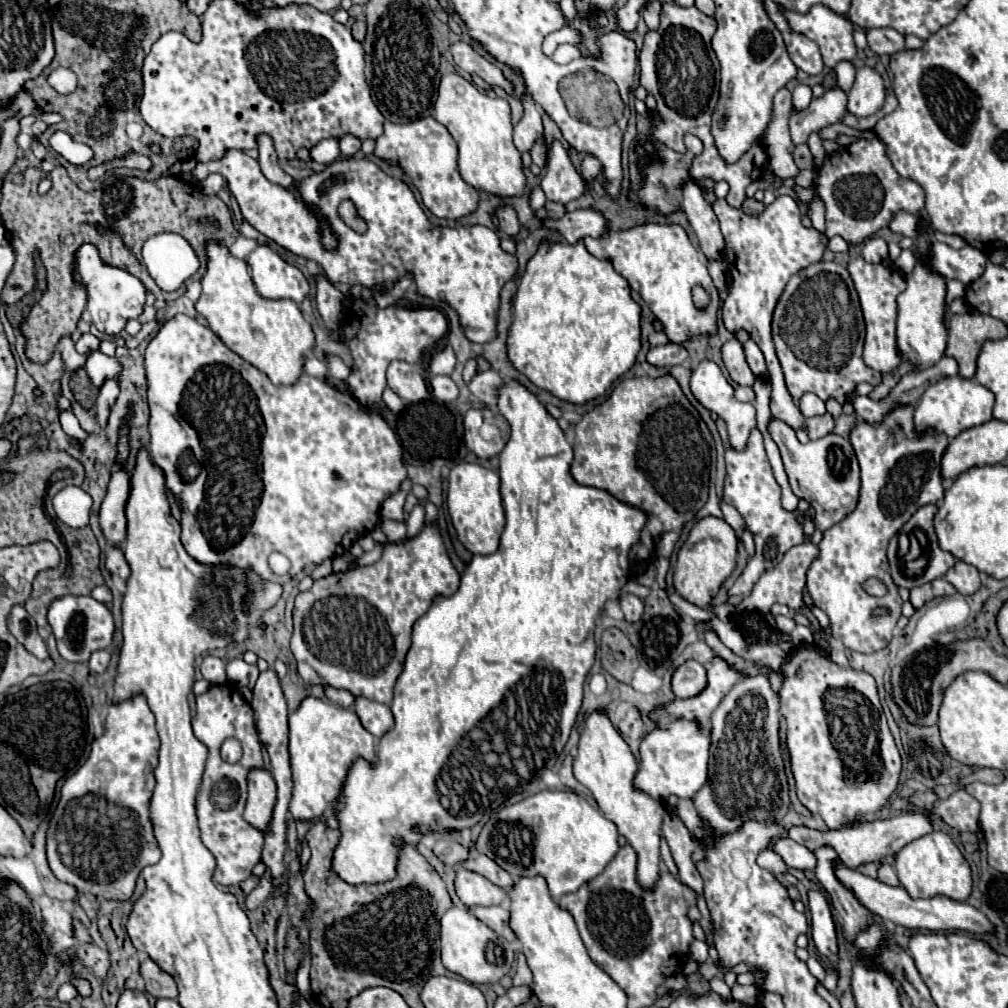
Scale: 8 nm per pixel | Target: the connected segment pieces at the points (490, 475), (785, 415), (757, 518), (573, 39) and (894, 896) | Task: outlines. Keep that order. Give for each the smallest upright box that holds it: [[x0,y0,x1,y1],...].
[[448,462,506,554],[712,196,828,430],[716,418,804,600],[544,24,580,54],[836,864,996,934]]

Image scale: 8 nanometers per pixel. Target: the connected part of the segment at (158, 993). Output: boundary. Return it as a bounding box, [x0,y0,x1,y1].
[140,958,178,998]

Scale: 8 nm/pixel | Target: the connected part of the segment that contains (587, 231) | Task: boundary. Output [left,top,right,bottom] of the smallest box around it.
[542,210,608,244]

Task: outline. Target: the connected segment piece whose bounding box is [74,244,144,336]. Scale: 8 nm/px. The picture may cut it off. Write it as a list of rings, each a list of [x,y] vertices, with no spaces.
[[[84,244],[78,254],[76,254],[76,262],[74,262],[74,274],[76,280],[86,284],[88,288],[88,306],[86,310],[92,316],[92,324],[108,334],[108,336],[116,336],[124,330],[126,322],[130,318],[138,318],[144,310],[144,284],[132,276],[126,270],[114,268],[114,266],[106,266],[100,258],[94,246]]]

